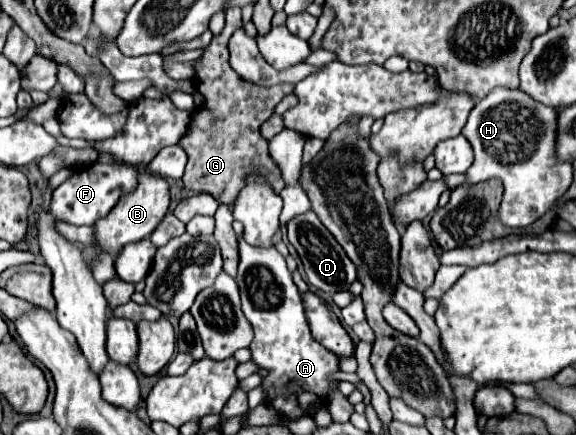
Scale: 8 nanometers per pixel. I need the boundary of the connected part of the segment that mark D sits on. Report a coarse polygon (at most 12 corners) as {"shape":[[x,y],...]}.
{"shape":[[313,211],[287,225],[307,279],[335,293],[355,267]]}

